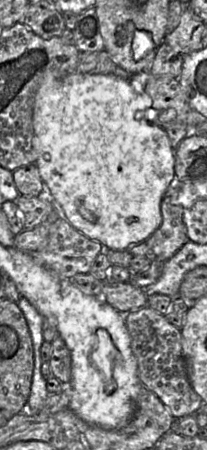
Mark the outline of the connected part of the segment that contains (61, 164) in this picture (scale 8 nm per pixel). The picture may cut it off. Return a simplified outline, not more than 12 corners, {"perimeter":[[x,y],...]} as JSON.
{"perimeter":[[116,75],[44,79],[33,147],[64,218],[128,250],[175,149]]}

